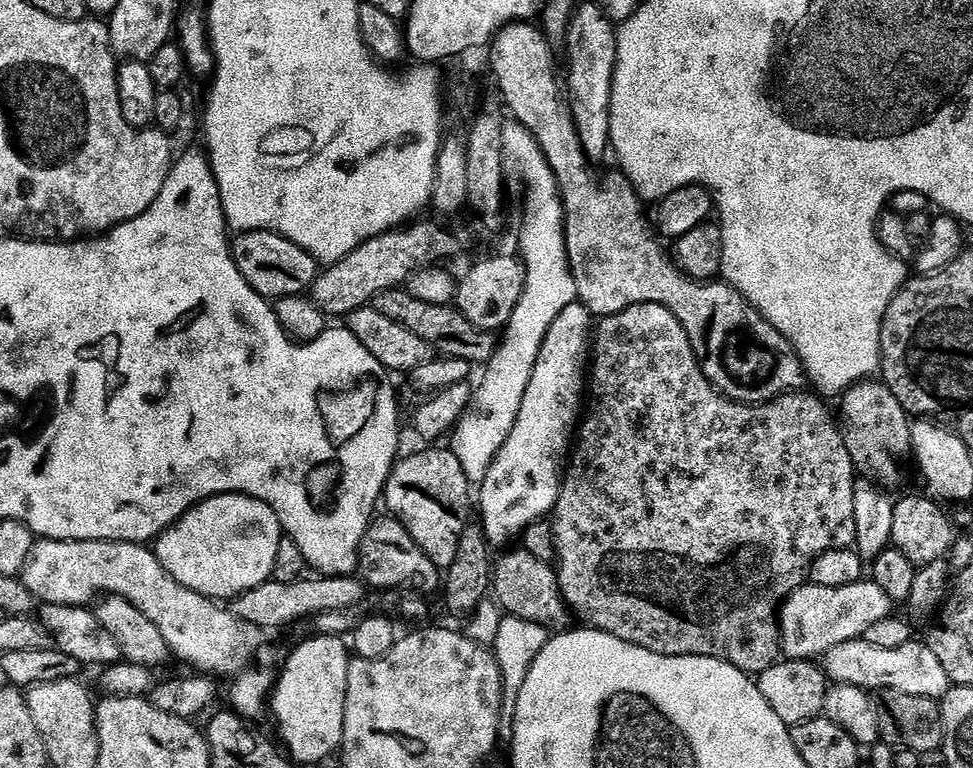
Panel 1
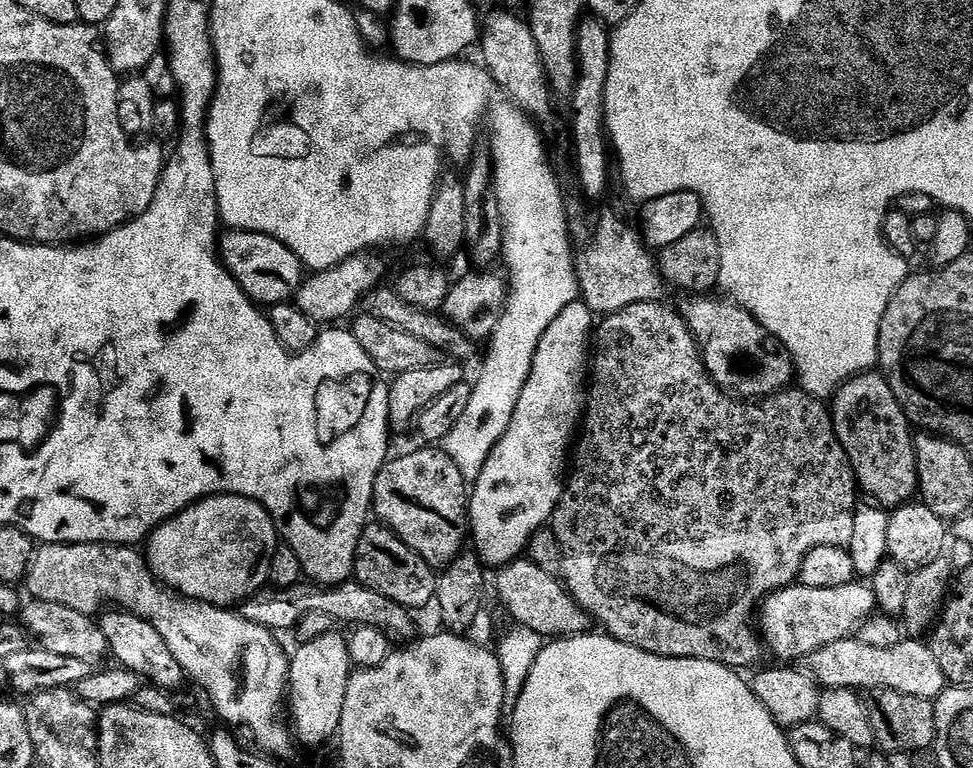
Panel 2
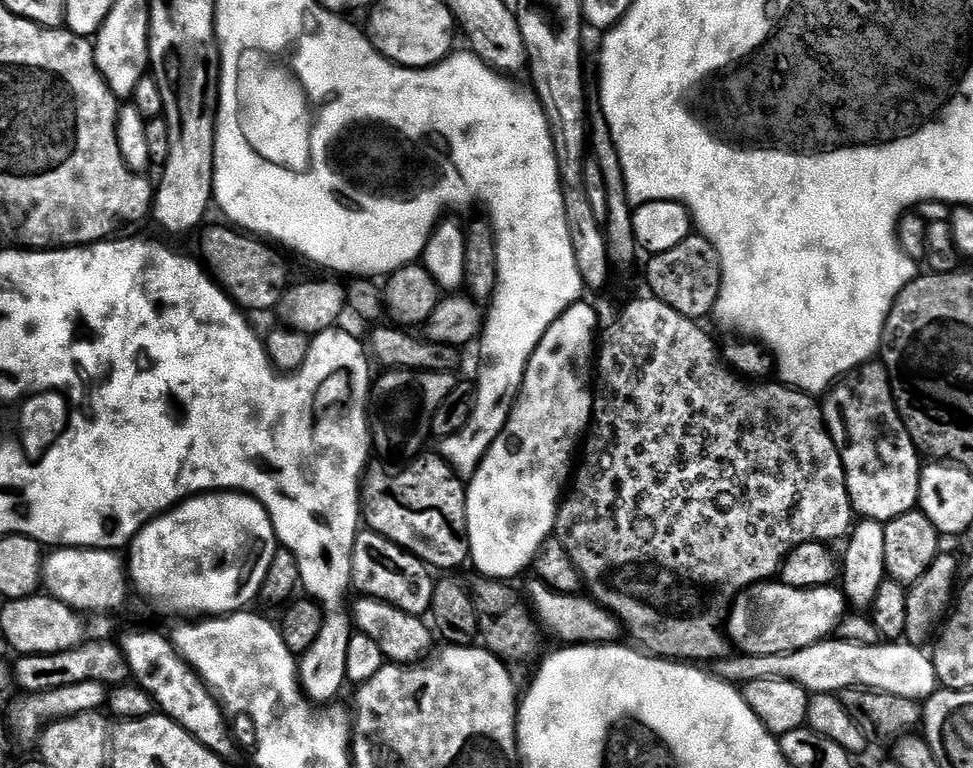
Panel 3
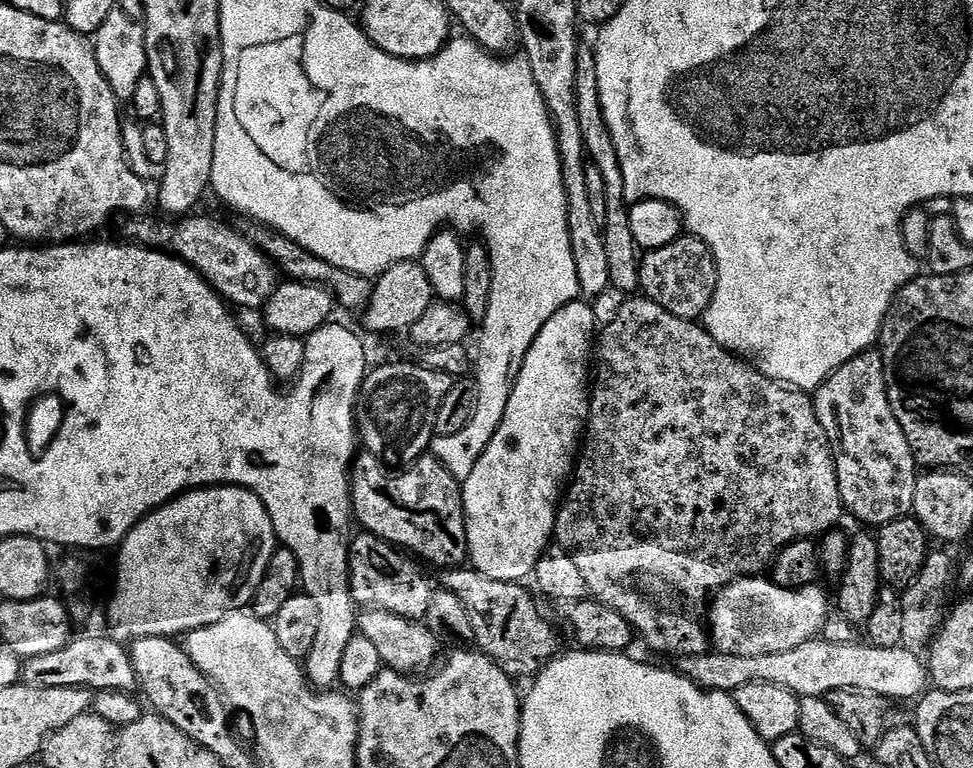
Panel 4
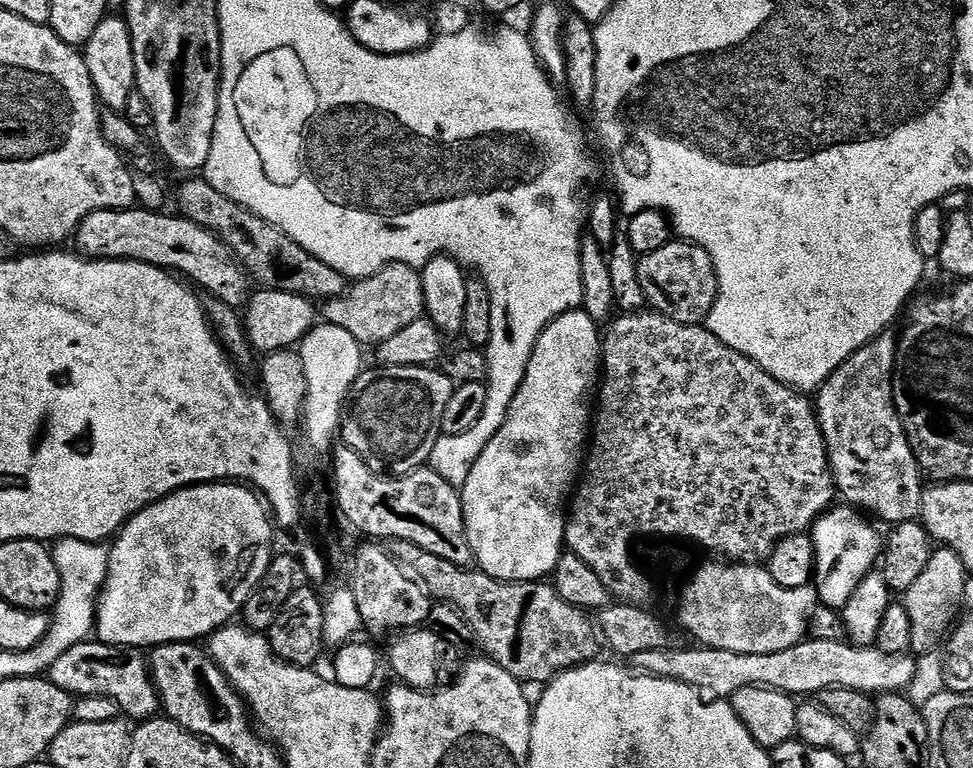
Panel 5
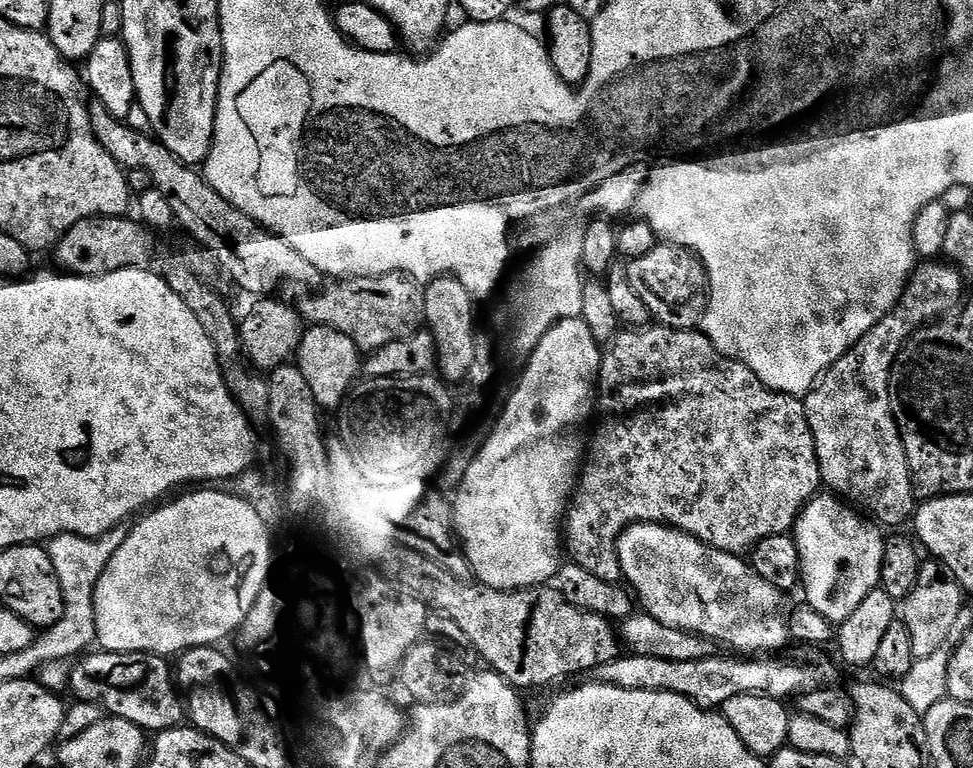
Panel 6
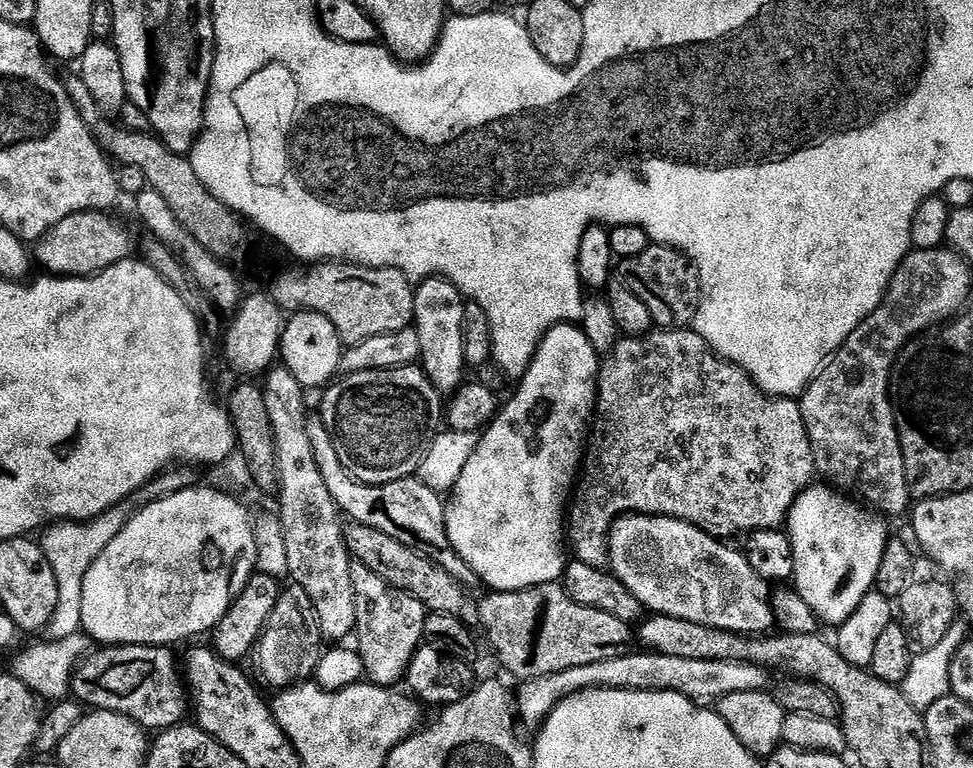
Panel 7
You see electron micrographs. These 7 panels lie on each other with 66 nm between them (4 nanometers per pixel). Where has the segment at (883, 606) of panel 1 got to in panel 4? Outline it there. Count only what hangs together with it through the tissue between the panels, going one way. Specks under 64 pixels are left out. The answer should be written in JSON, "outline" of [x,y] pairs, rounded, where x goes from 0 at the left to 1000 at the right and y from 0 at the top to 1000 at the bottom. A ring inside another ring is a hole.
{"outline":[[[780,749],[763,750],[735,772],[730,786],[730,833],[739,848],[755,854],[804,852],[840,832],[852,803],[851,776],[843,763],[805,766]]]}

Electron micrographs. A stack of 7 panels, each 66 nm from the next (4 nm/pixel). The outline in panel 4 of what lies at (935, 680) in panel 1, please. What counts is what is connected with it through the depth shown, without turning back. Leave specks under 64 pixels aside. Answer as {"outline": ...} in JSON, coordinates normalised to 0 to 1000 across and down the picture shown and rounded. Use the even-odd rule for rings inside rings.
{"outline":[[[840,831],[817,842],[816,846],[786,854],[755,854],[749,849],[736,846],[731,852],[714,855],[712,865],[715,866],[712,867],[710,879],[715,882],[720,892],[749,904],[776,885],[808,892],[823,901],[825,908],[847,906],[858,898],[873,897],[902,902],[915,911],[919,909],[939,911],[953,897],[953,866],[940,845],[928,841],[898,842],[895,839],[888,839],[853,837],[846,831]]]}

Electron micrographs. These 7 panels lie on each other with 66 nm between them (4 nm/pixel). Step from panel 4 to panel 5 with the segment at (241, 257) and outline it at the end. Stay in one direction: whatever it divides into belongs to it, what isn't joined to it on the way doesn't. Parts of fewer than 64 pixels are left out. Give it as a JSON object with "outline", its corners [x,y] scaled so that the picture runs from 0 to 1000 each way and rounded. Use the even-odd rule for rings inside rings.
{"outline":[[[152,268],[101,273],[78,298],[77,327],[87,336],[102,339],[145,339],[148,344],[188,357],[198,371],[207,370],[213,382],[243,402],[254,397],[257,359],[243,329],[234,322],[234,314],[195,284],[184,279],[172,281],[164,275],[169,273],[157,273]]]}

